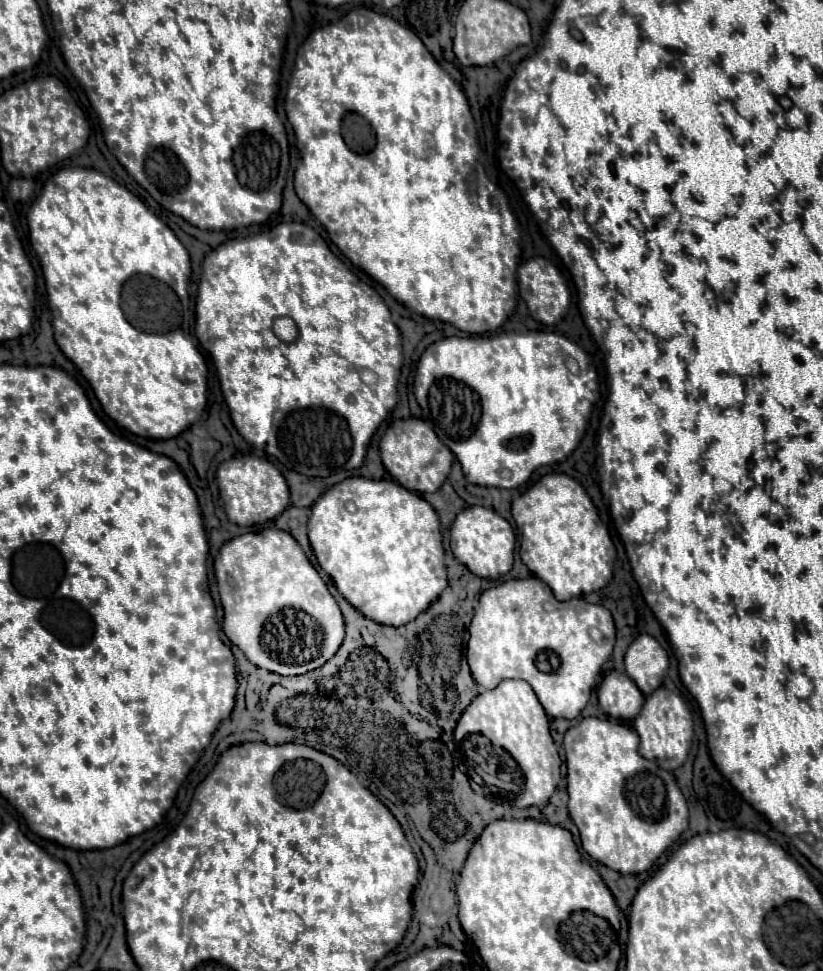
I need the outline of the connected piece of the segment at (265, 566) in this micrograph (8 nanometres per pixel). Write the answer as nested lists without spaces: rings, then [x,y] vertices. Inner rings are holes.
[[[269,527],[257,533],[251,531],[233,537],[231,541],[223,543],[223,547],[215,557],[215,575],[219,583],[221,605],[225,611],[223,631],[253,665],[279,675],[301,675],[329,661],[343,643],[345,627],[341,609],[333,599],[333,595],[329,593],[325,581],[309,563],[309,559],[305,557],[303,549],[299,547],[299,543],[291,533]]]

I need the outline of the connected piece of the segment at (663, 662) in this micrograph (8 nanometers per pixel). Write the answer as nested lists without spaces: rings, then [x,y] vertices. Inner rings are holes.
[[[639,635],[625,653],[625,671],[645,695],[661,685],[667,667],[667,653],[651,635]]]

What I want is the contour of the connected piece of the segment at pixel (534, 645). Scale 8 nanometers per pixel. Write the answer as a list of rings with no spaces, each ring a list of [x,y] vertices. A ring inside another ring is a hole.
[[[539,577],[527,579],[509,579],[497,587],[491,587],[481,593],[479,607],[475,609],[467,641],[467,661],[473,673],[473,679],[483,689],[493,689],[501,679],[525,679],[537,693],[543,709],[549,717],[575,719],[581,709],[587,705],[591,689],[597,681],[601,665],[613,653],[615,643],[615,625],[609,617],[609,611],[601,605],[591,605],[581,597],[571,601],[557,601],[551,589]],[[541,651],[557,655],[557,667],[549,673],[539,671],[535,661]]]

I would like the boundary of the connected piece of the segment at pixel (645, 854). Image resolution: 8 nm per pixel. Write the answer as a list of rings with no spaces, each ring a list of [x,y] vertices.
[[[585,717],[563,739],[569,815],[579,827],[583,849],[623,875],[647,871],[687,829],[687,801],[677,781],[655,761],[639,755],[637,733],[623,723]]]

